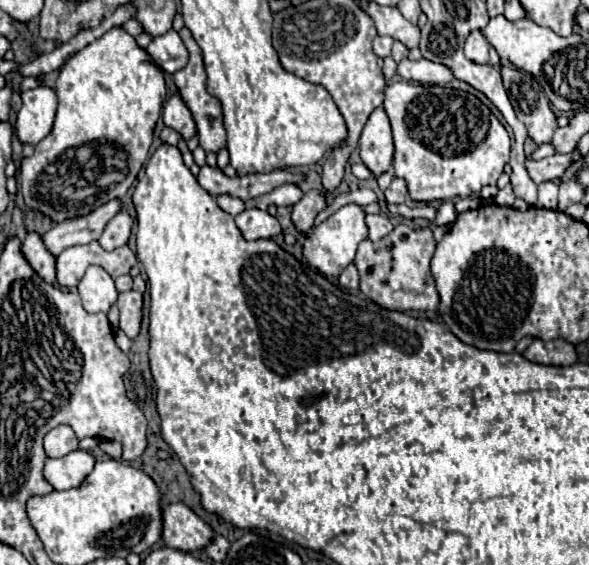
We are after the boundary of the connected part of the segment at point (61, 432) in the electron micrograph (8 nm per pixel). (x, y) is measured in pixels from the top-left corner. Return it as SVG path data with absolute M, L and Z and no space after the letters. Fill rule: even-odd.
M58 425L44 435L44 451L48 457L64 457L74 449L78 449L78 439L68 425Z

